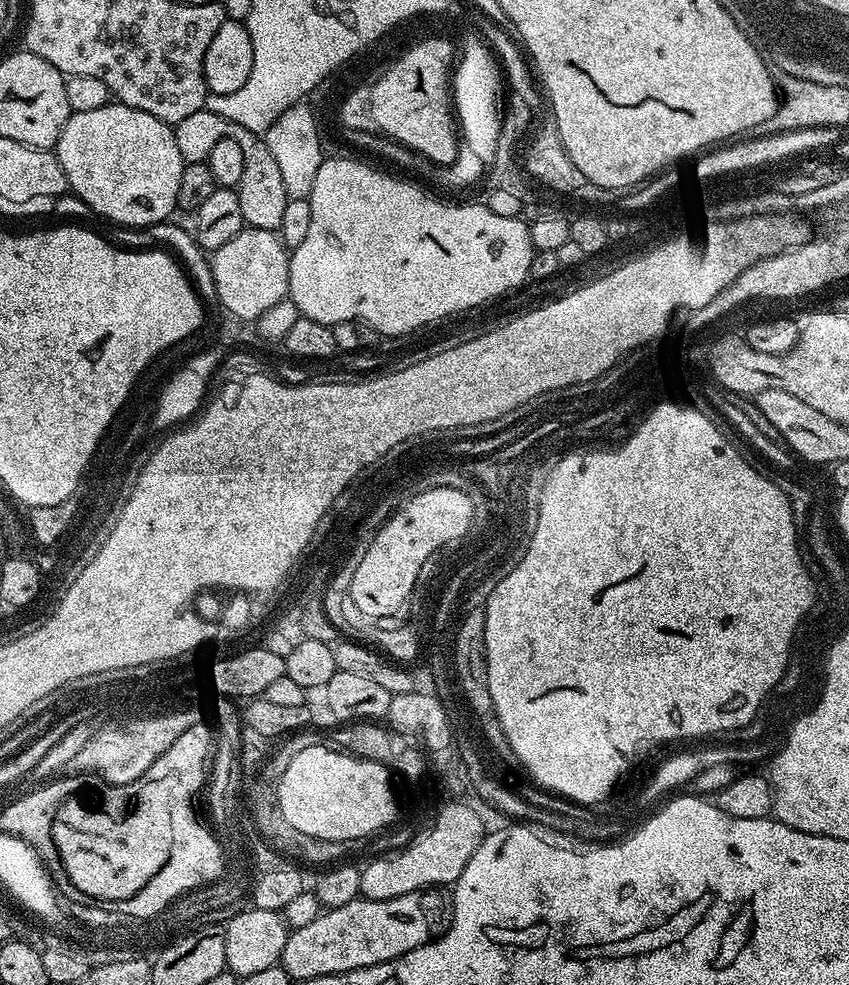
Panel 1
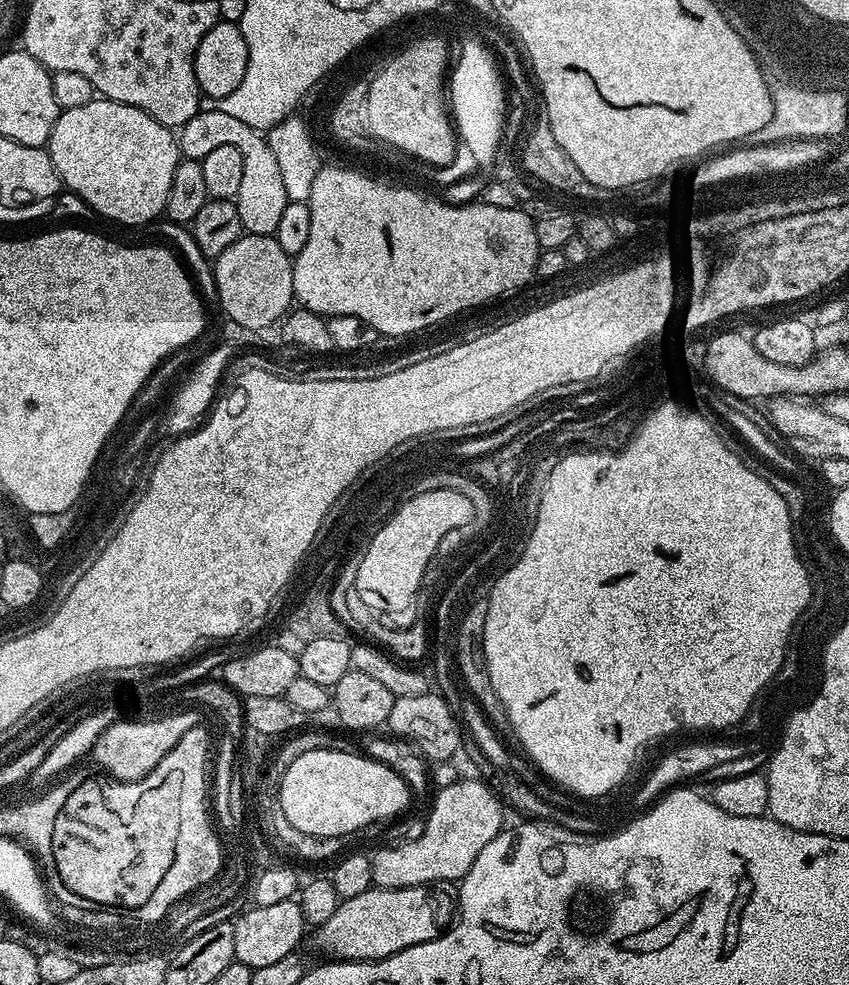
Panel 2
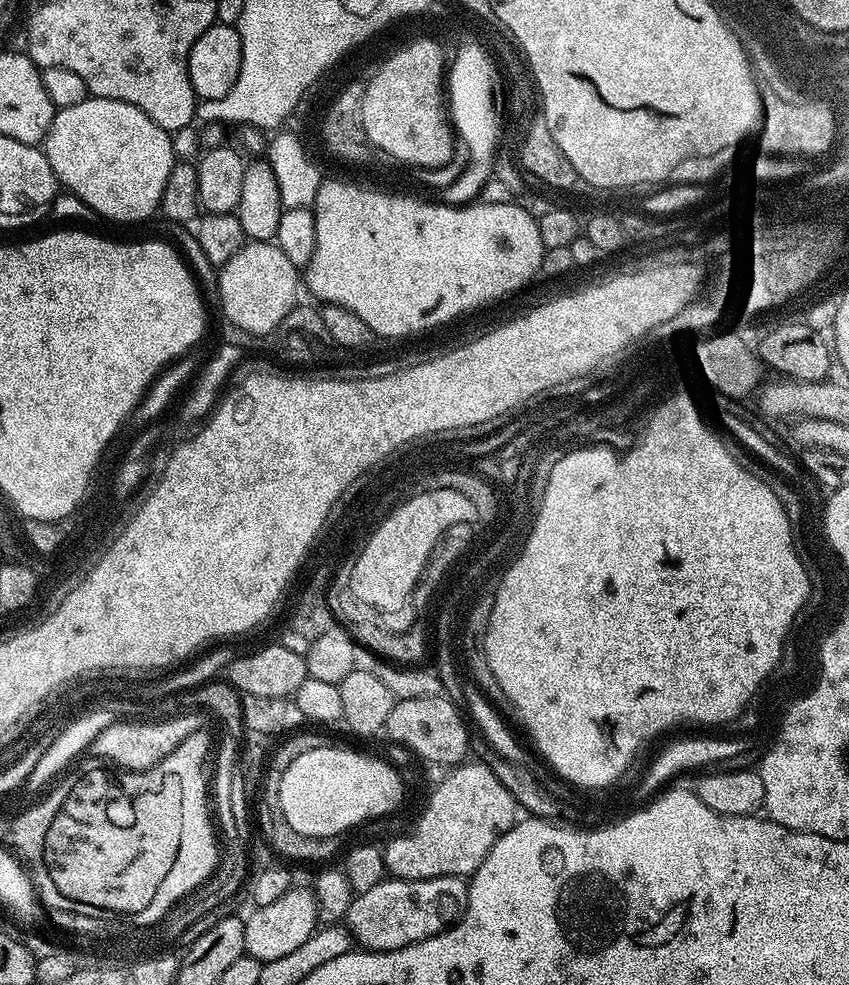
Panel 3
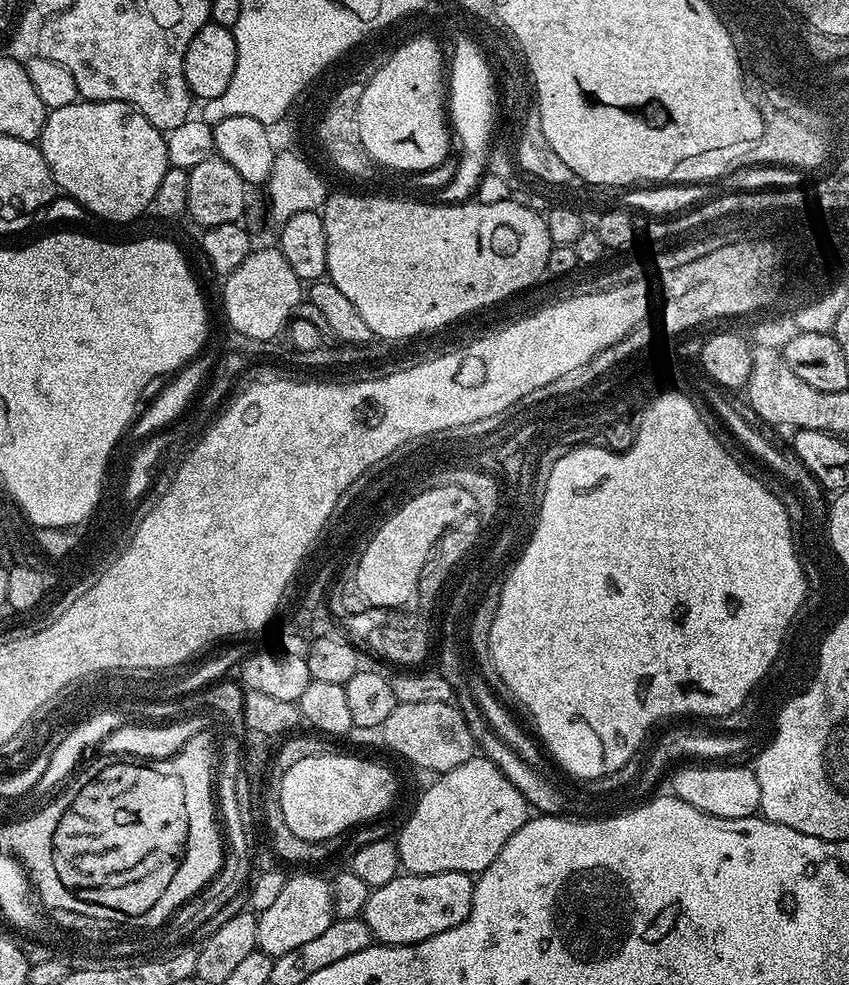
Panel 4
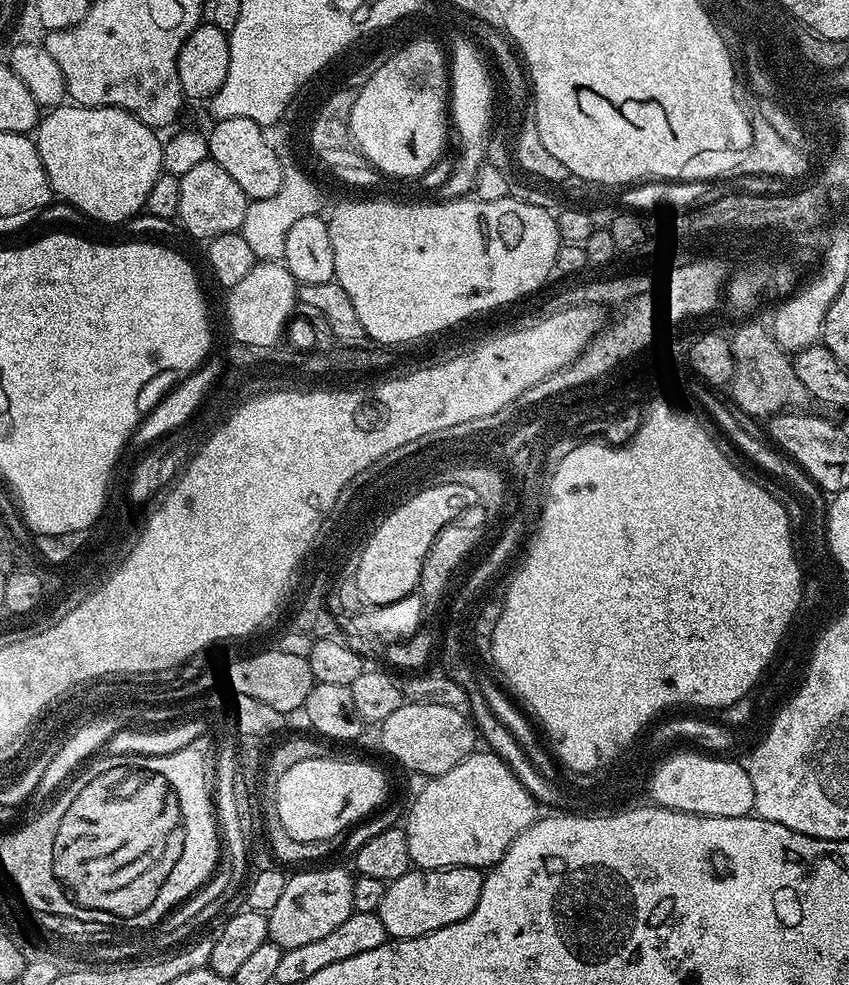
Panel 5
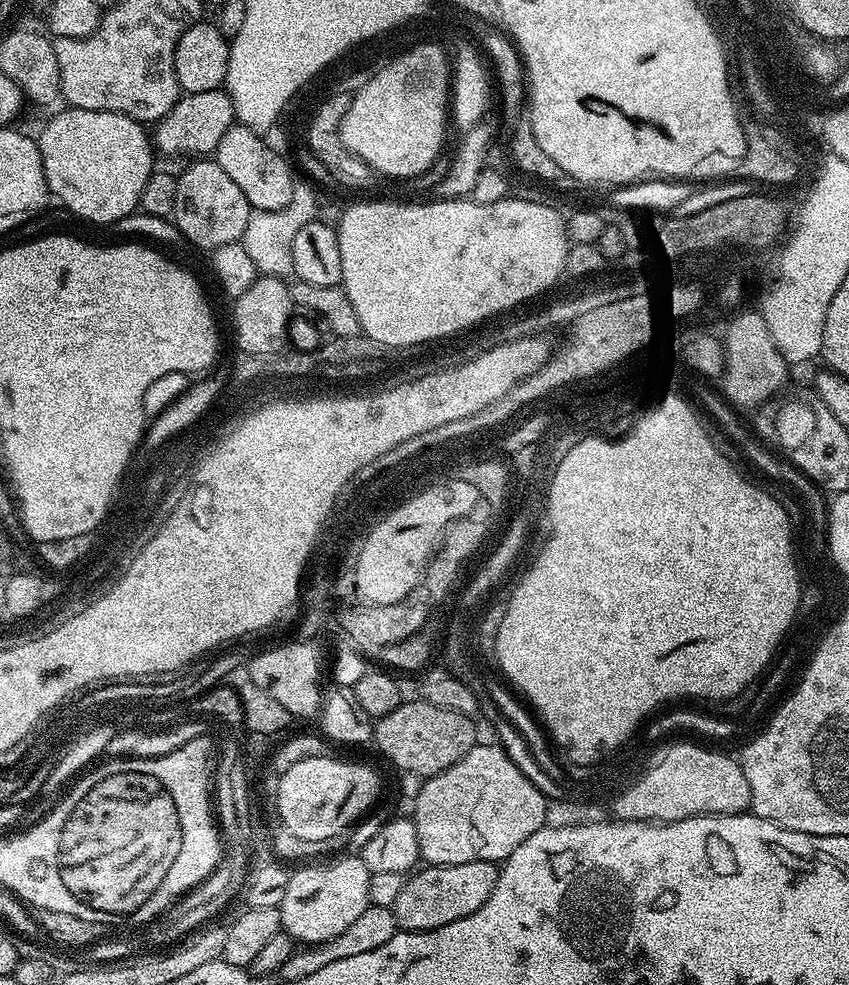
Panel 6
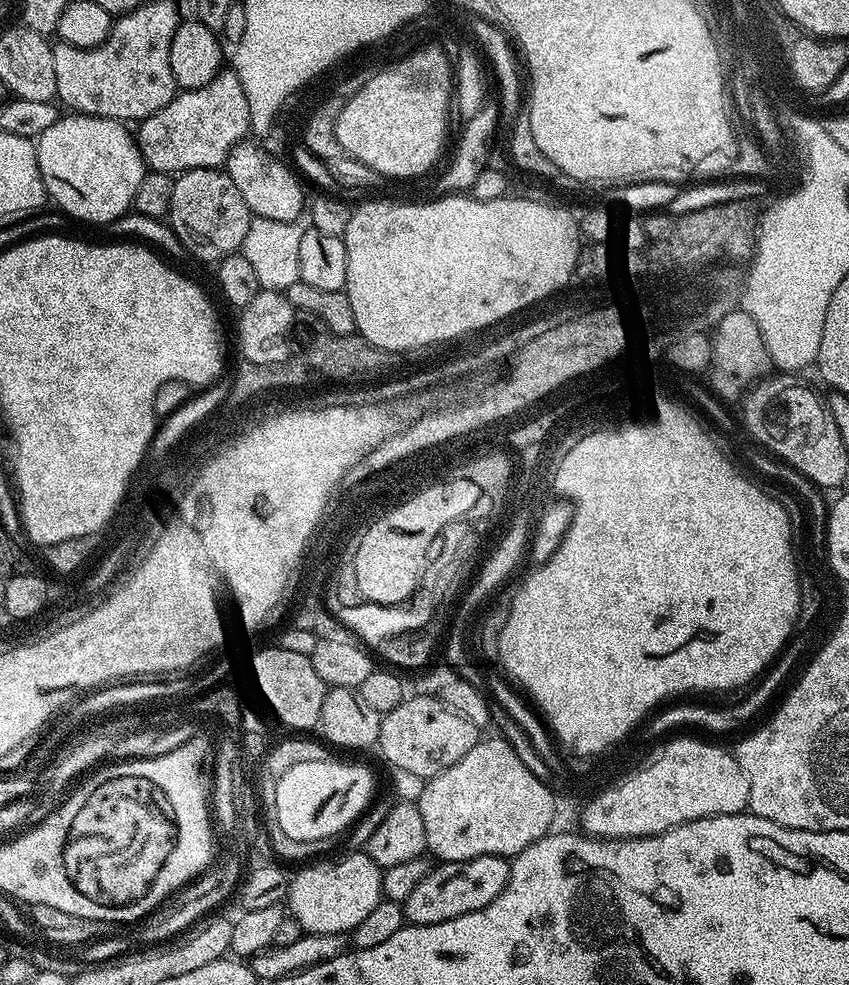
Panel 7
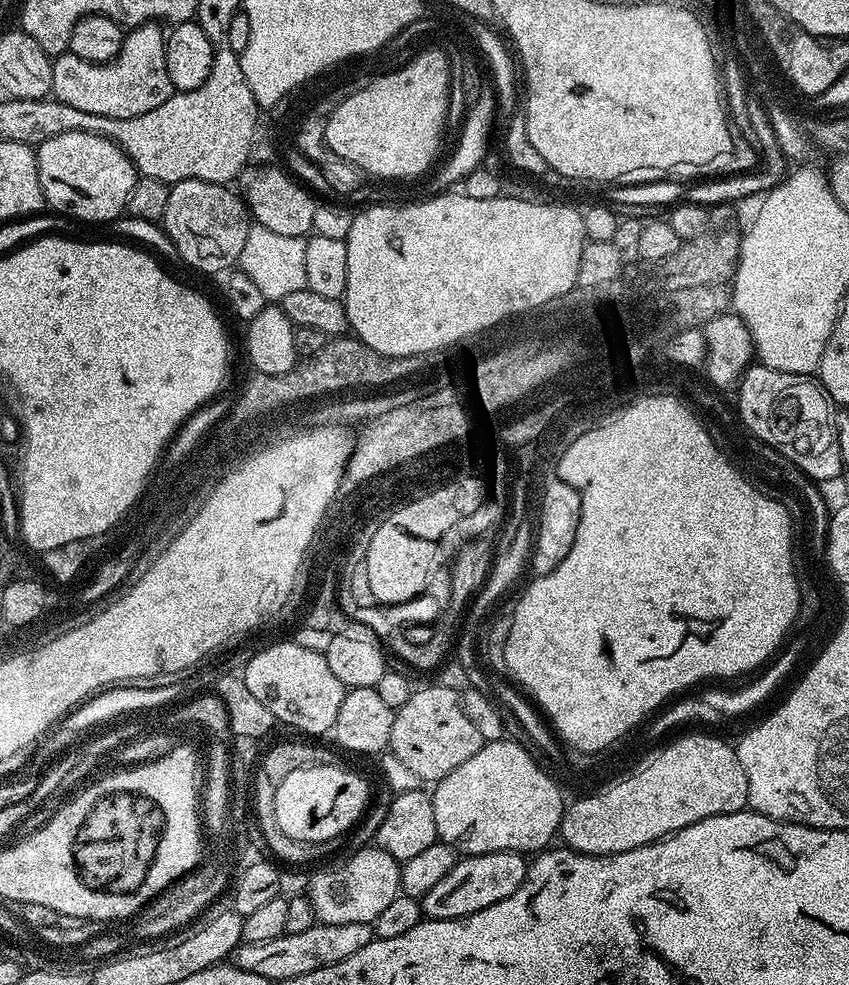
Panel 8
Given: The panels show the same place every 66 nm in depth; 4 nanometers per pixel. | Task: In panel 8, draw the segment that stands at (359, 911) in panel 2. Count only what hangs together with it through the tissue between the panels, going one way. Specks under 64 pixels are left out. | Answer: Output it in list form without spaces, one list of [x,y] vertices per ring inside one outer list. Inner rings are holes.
[[[487,852],[481,856],[457,859],[454,870],[450,870],[446,878],[434,882],[422,898],[423,915],[429,920],[457,920],[478,914],[478,910],[486,910],[486,906],[494,906],[494,902],[510,898],[510,894],[522,886],[528,865],[529,861],[518,852]]]

